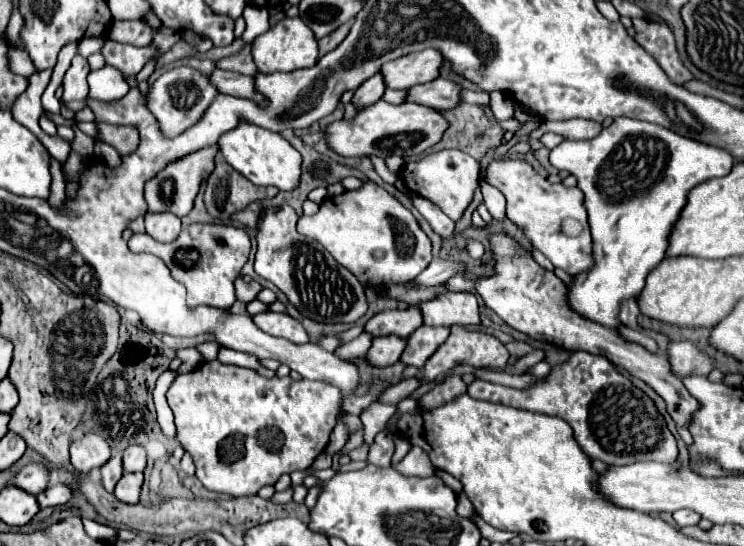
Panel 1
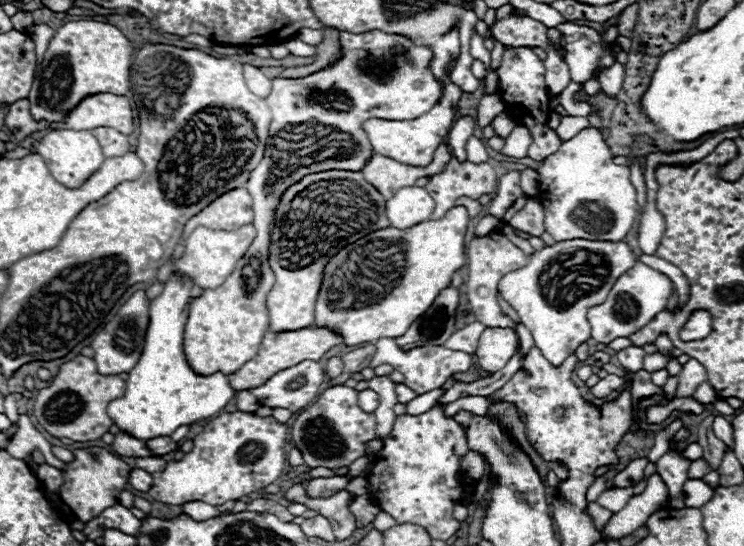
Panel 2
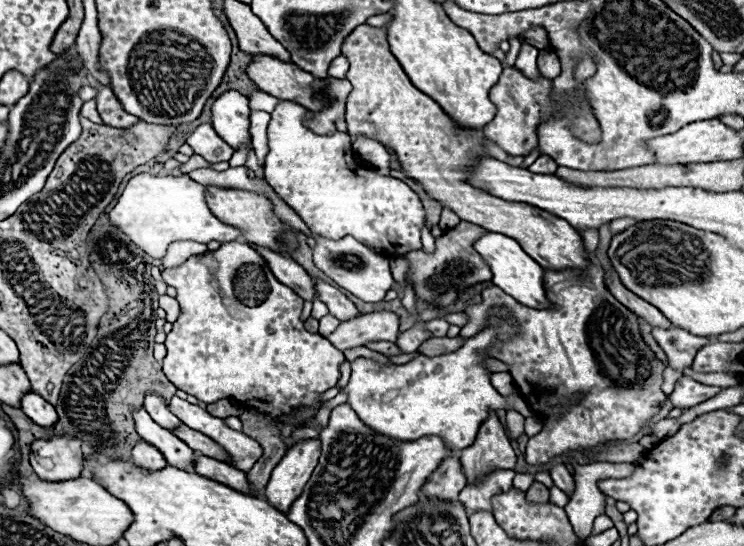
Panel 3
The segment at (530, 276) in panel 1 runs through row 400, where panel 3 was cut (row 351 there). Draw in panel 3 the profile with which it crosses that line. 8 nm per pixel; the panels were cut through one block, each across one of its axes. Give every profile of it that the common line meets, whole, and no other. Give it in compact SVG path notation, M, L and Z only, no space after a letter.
M652 328L652 336L668 356L668 366L684 370L692 364L696 352L712 342L710 336L696 336L684 328Z

